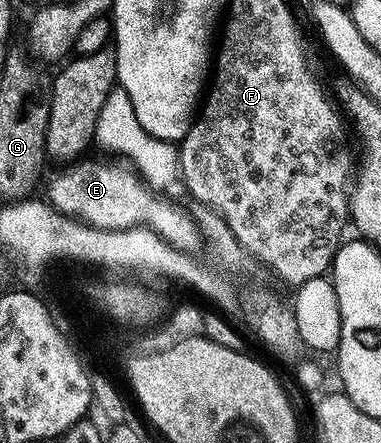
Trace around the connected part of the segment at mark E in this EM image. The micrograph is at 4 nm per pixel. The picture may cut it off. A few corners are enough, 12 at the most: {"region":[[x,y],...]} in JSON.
{"region":[[82,158],[49,183],[55,211],[91,227],[142,225],[196,252],[196,218],[128,163]]}

